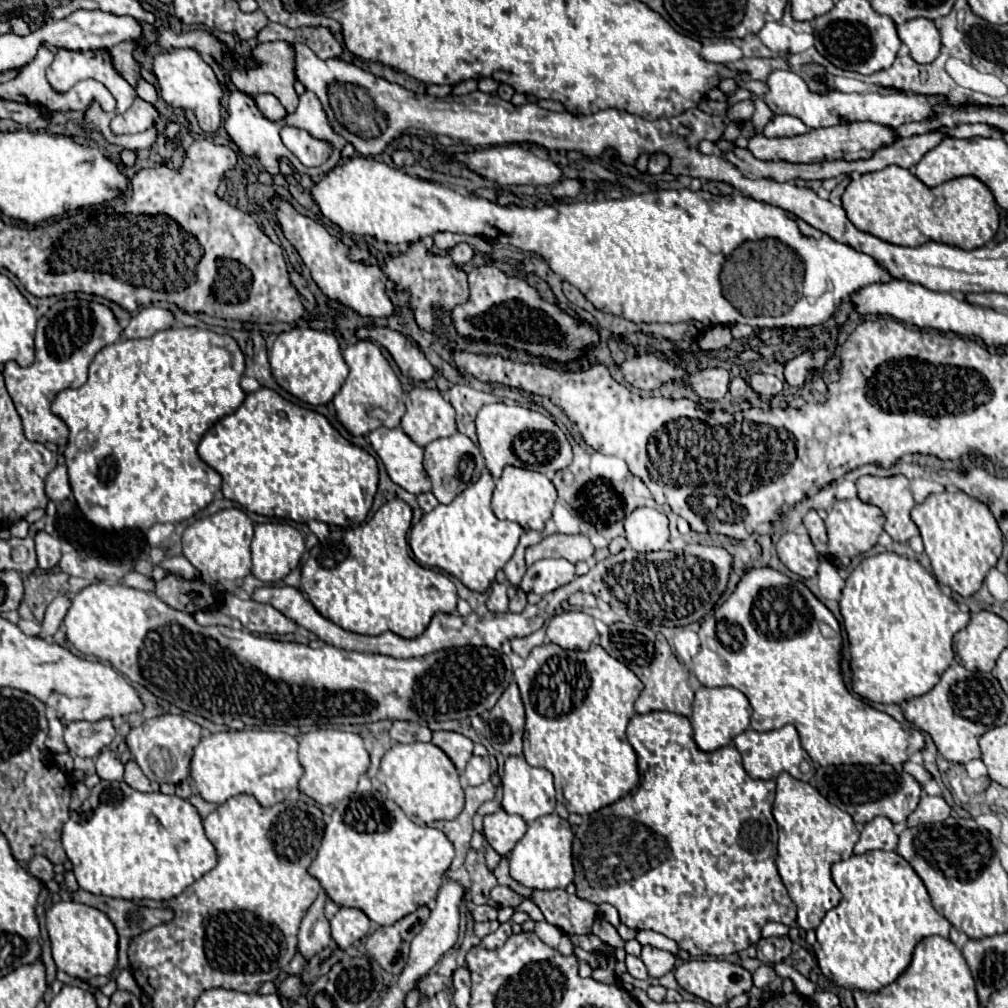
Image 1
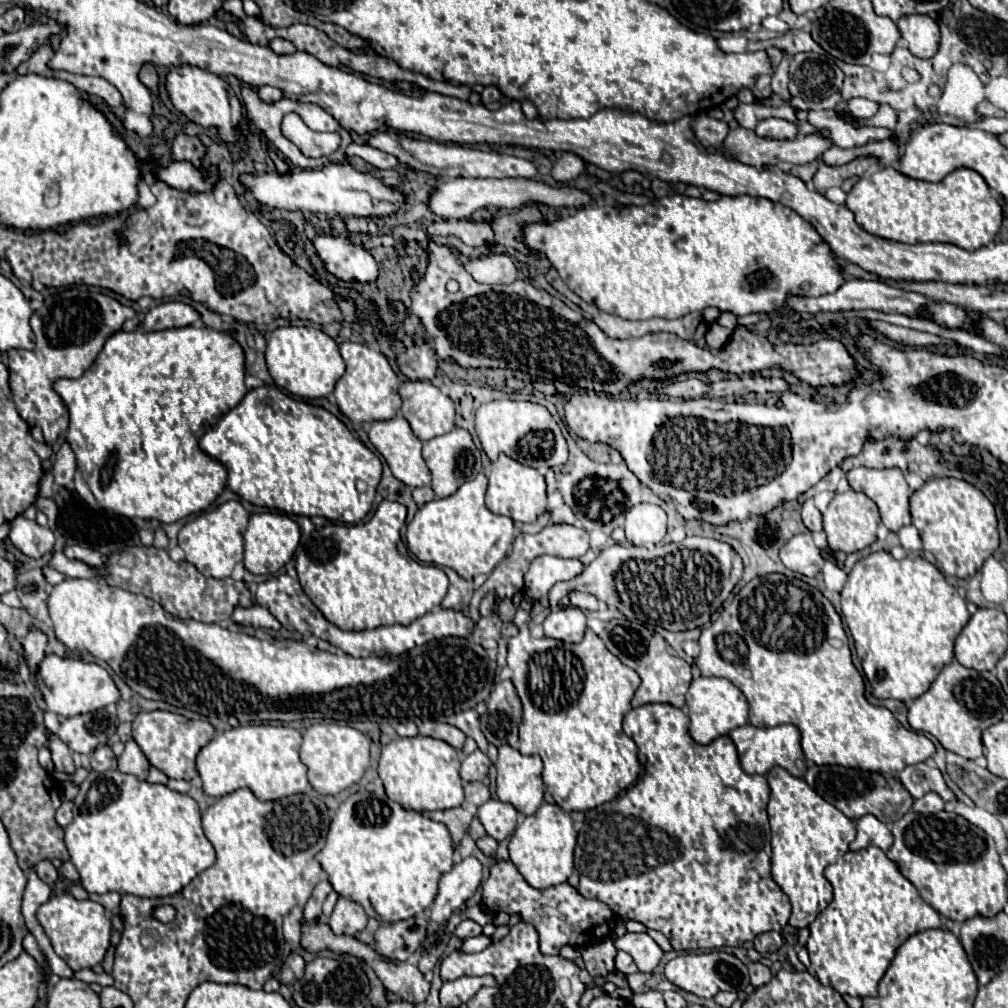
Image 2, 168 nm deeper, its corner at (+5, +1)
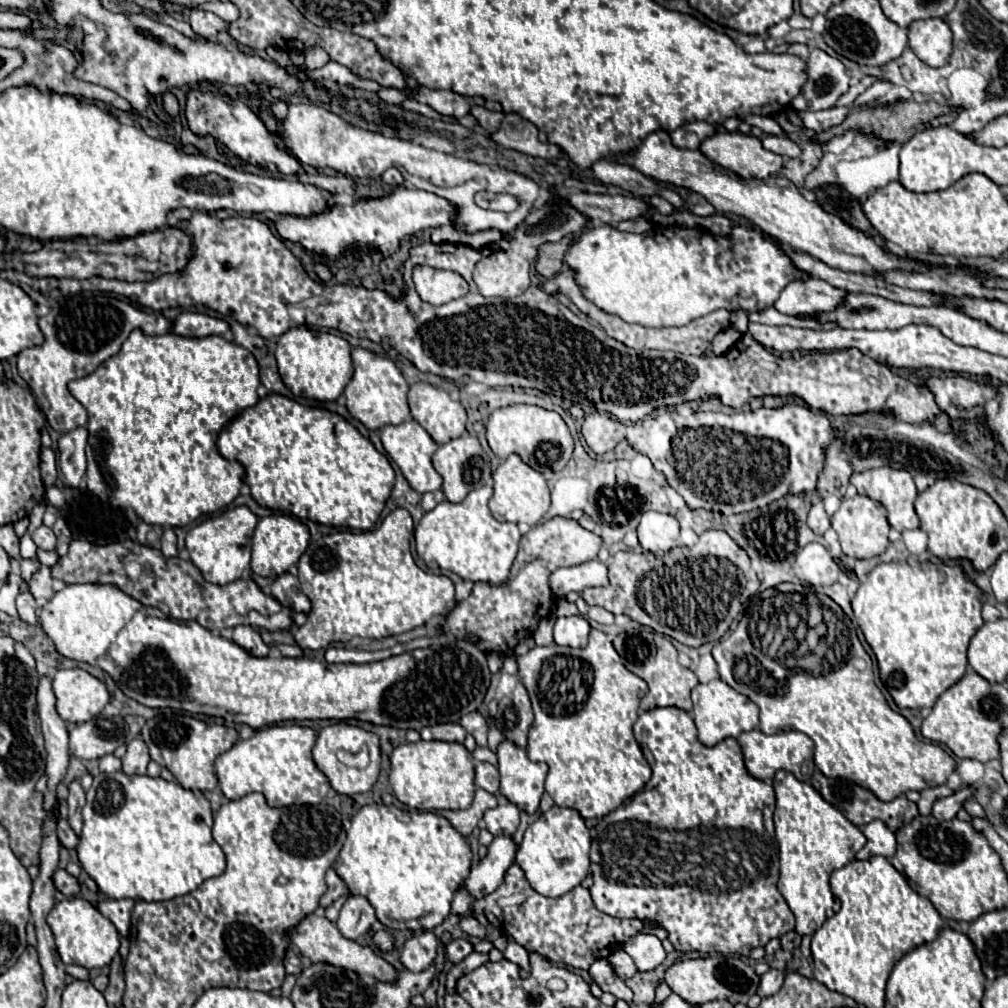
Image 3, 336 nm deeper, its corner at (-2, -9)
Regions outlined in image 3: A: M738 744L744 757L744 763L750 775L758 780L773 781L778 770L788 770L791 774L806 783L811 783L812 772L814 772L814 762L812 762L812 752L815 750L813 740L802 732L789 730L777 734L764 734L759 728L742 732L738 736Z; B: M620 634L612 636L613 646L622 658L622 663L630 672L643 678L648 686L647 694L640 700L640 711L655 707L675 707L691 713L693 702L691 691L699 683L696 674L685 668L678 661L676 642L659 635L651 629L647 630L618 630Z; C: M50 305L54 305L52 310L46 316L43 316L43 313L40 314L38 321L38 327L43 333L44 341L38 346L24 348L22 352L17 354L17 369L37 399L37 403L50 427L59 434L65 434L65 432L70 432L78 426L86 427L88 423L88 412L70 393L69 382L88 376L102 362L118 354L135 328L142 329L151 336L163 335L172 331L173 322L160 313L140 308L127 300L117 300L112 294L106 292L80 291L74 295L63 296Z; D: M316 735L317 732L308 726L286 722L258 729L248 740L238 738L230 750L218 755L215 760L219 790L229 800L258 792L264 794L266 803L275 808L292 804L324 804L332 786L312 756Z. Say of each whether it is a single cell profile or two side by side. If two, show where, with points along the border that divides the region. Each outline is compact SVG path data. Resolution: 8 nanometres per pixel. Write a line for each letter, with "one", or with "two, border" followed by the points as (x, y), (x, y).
A: one
B: one
C: one
D: one

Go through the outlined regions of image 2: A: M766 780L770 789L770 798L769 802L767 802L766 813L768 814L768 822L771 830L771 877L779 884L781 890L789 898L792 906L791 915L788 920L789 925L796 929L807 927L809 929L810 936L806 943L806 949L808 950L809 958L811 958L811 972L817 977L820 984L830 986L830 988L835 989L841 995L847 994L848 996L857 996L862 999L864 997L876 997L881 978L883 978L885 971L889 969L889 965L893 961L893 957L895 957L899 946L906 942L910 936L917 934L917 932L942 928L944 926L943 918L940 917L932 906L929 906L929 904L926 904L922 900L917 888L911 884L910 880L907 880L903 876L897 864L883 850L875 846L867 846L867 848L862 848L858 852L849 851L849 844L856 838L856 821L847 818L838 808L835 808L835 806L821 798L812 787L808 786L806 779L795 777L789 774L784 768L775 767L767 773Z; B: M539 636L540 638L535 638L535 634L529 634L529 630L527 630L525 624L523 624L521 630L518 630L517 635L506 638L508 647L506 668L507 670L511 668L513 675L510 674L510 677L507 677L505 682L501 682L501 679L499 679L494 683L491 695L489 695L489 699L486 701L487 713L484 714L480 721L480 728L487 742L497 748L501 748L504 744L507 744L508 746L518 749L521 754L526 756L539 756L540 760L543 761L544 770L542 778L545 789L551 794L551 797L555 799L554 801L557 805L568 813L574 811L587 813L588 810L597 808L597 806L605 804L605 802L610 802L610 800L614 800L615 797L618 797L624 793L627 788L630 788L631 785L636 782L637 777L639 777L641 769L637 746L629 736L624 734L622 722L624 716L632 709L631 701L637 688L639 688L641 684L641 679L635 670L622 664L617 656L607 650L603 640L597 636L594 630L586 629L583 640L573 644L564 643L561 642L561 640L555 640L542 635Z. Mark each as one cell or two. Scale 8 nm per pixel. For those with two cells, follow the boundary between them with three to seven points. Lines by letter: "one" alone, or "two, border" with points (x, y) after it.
A: two, border (848, 851), (824, 869), (824, 877), (833, 890), (833, 897), (807, 926)
B: two, border (510, 676), (521, 704), (521, 721), (517, 726), (518, 748)

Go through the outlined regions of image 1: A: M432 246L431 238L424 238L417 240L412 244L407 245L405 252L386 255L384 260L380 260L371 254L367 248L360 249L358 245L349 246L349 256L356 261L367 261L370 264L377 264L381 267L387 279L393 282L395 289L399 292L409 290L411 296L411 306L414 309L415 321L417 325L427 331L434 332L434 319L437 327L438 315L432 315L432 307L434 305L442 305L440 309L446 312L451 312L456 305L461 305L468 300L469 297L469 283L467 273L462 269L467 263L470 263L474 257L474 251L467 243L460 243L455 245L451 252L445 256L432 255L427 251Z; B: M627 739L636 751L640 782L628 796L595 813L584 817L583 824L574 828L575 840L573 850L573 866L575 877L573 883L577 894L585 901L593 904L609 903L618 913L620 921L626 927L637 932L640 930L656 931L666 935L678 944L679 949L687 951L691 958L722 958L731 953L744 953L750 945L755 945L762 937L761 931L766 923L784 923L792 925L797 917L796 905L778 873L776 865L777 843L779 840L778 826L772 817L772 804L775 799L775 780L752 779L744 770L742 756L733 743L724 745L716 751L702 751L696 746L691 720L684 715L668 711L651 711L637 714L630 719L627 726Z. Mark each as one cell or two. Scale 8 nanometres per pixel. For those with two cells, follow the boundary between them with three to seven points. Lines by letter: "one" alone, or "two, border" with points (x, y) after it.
A: one
B: one

